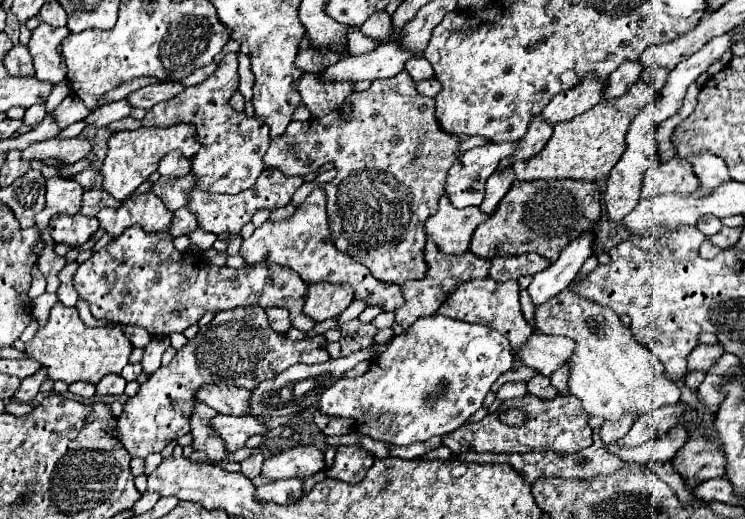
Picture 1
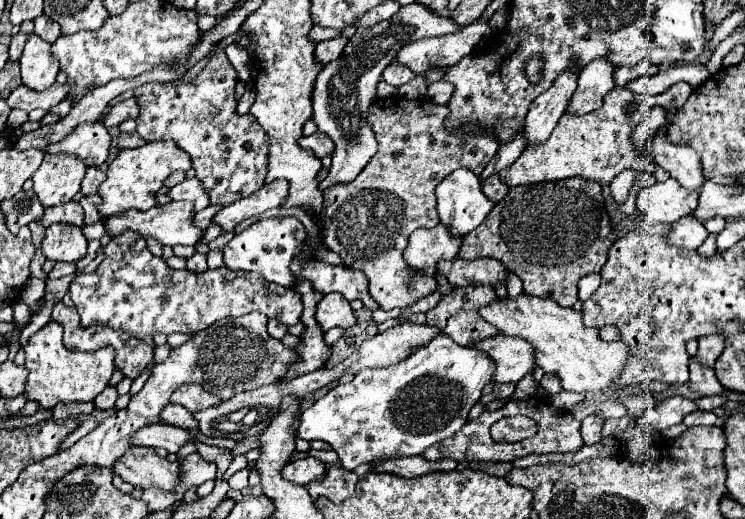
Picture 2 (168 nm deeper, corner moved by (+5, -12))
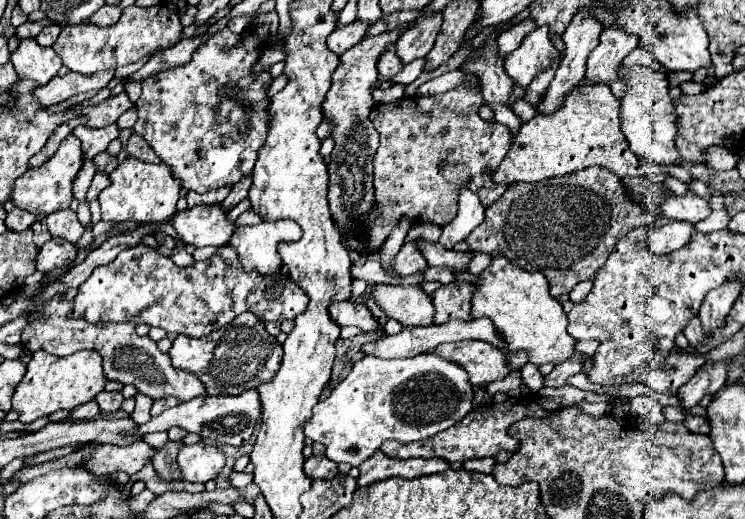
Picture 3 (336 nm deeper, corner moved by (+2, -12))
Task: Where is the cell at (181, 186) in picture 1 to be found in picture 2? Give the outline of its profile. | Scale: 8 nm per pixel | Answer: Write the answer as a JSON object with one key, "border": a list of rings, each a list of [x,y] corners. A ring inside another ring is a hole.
{"border":[[[197,178],[183,180],[181,184],[173,186],[167,196],[171,196],[173,200],[189,200],[189,202],[193,202],[193,206],[195,206],[197,212],[209,206],[209,196],[207,196],[207,192],[201,188],[201,182],[199,182]]]}

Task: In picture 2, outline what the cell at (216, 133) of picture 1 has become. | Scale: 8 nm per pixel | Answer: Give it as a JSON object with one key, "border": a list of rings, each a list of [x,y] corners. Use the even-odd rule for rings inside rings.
{"border":[[[215,50],[211,54],[211,60],[207,66],[197,74],[195,80],[187,84],[141,84],[135,88],[135,100],[139,104],[139,116],[137,116],[137,134],[145,138],[147,142],[157,140],[171,140],[181,150],[185,150],[191,156],[195,178],[203,184],[207,194],[211,196],[211,204],[233,204],[239,198],[251,196],[257,192],[267,174],[267,136],[263,128],[259,128],[259,122],[255,116],[239,116],[237,114],[237,100],[235,100],[235,84],[237,84],[237,72],[227,60],[223,50]]]}

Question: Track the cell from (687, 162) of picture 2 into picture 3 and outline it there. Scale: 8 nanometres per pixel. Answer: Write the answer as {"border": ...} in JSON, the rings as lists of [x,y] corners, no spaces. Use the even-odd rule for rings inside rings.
{"border":[[[622,66],[622,80],[628,82],[628,92],[622,98],[620,116],[622,116],[622,130],[626,134],[630,150],[664,168],[680,166],[682,158],[674,142],[678,136],[678,114],[672,96],[668,92],[670,90],[668,70]]]}

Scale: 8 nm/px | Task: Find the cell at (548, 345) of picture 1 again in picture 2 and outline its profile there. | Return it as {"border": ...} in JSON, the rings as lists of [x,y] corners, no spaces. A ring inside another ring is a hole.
{"border":[[[491,336],[487,340],[469,344],[473,348],[479,348],[483,354],[487,354],[495,362],[493,382],[513,382],[517,384],[527,372],[535,370],[533,360],[533,348],[529,342],[521,338],[511,336]]]}

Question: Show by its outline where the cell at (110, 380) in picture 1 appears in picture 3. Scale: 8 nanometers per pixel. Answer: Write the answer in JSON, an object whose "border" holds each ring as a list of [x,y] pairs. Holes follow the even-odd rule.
{"border":[[[100,392],[98,396],[96,396],[96,402],[98,402],[98,406],[100,406],[100,410],[104,412],[104,414],[112,414],[112,412],[118,412],[120,410],[120,404],[122,404],[122,394],[120,392]]]}

